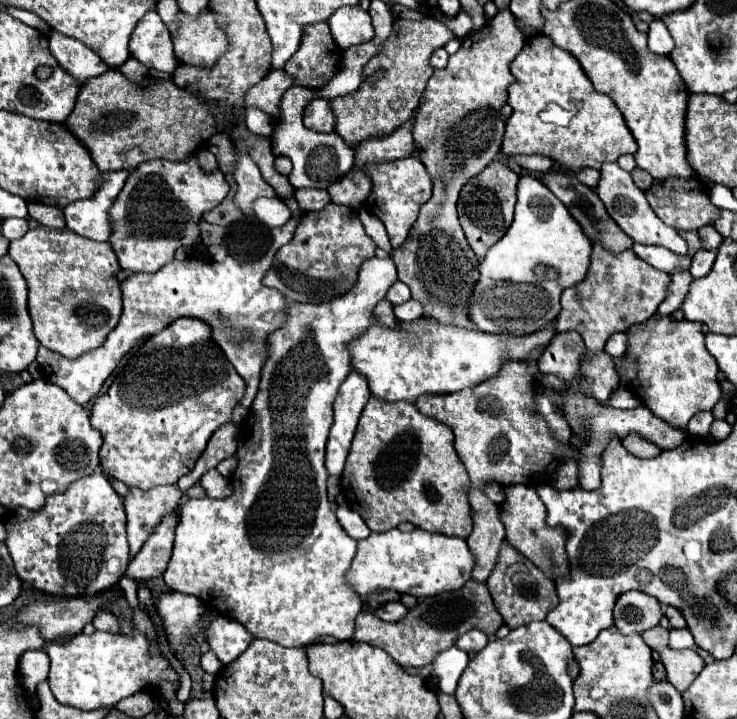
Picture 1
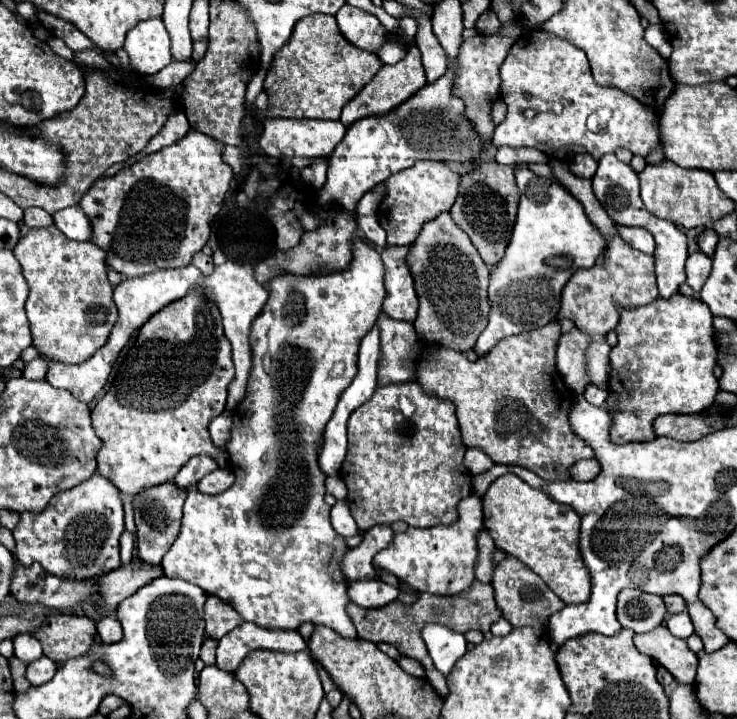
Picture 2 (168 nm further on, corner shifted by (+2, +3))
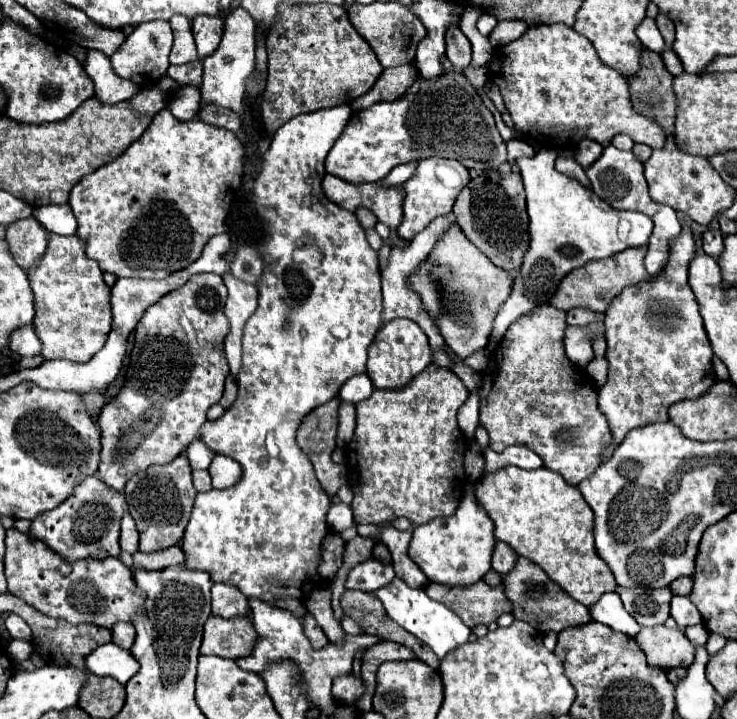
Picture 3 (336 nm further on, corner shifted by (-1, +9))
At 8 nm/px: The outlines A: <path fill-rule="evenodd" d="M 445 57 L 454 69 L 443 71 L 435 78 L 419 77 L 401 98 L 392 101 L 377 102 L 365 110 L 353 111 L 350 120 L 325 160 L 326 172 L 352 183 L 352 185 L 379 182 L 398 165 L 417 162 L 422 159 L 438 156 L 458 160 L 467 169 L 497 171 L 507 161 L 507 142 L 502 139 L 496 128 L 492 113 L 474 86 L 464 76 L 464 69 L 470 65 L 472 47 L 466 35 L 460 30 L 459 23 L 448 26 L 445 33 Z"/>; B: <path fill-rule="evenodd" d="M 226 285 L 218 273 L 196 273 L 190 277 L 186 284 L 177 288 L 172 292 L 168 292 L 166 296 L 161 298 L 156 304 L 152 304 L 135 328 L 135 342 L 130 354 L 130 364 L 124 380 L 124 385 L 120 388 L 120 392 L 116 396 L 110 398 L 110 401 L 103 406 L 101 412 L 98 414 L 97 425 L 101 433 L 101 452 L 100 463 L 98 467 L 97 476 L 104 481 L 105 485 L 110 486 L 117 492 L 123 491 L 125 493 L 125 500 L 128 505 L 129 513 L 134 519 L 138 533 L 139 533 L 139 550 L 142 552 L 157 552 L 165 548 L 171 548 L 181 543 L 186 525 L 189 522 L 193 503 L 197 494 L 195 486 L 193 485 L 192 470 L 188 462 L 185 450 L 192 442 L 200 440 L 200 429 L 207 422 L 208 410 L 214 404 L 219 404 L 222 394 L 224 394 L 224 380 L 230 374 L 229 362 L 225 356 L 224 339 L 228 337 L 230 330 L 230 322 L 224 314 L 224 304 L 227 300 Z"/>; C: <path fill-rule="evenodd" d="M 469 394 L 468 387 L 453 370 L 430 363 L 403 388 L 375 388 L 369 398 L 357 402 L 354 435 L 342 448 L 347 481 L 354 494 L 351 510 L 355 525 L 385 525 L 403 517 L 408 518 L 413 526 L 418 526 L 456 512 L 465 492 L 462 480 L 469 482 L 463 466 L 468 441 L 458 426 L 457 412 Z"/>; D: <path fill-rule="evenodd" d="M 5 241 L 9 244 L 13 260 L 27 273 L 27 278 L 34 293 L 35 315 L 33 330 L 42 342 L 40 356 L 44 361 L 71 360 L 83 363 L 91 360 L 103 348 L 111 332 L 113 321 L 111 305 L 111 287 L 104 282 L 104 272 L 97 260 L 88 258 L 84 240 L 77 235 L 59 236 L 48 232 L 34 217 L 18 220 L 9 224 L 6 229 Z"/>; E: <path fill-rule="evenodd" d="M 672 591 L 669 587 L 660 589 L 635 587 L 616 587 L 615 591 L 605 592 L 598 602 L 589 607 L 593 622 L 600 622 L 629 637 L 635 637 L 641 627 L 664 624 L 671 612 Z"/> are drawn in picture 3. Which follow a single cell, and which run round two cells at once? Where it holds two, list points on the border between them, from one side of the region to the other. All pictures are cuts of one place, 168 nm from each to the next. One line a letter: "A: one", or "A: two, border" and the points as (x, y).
A: one
B: two, border (184, 453), (180, 453), (163, 465), (149, 465), (135, 473), (127, 480), (123, 491)
C: one
D: two, border (48, 232), (46, 235), (46, 248), (30, 267), (28, 273)
E: two, border (615, 590), (624, 609), (641, 626)

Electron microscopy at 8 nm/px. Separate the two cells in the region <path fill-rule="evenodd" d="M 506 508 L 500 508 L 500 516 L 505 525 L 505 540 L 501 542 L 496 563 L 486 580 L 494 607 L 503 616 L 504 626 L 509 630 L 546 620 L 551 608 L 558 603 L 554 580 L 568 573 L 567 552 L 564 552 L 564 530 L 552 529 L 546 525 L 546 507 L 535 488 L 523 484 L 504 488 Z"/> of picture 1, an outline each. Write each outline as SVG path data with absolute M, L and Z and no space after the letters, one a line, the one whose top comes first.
M523 484L504 488L506 508L500 508L500 516L505 525L505 540L531 559L541 571L555 580L568 573L567 552L564 552L564 530L552 529L546 525L546 507L535 488Z
M506 540L501 542L496 563L486 580L486 585L494 607L503 616L504 626L507 626L509 630L531 622L546 620L548 612L558 603L554 580L549 579L548 575L545 575L545 572L541 571L531 559L517 551Z

